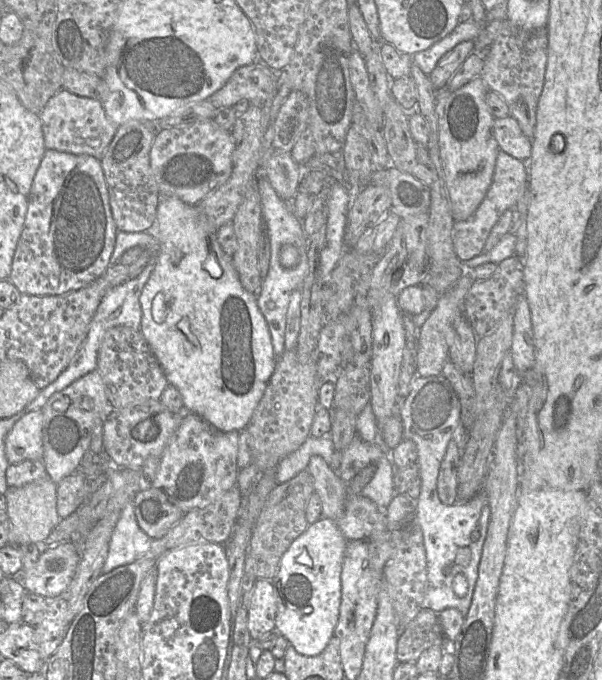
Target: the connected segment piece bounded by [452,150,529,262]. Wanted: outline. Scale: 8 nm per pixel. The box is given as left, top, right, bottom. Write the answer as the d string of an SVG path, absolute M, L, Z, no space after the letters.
M499 150L492 183L485 198L471 217L454 223L452 229L453 247L460 261L467 261L483 252L493 226L506 210L515 207L527 187L529 187L529 167L524 162Z

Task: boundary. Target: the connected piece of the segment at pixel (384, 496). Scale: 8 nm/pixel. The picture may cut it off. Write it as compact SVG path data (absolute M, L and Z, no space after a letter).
M390 455L380 457L372 479L360 494L372 500L379 508L386 509L396 494L393 485L394 472Z

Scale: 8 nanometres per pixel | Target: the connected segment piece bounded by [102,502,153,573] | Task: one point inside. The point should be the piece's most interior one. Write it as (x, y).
(128, 543)

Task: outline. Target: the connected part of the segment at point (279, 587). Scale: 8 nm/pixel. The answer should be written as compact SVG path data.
M321 517L291 543L281 558L278 574L271 580L277 601L275 627L301 655L317 656L334 636L347 542L334 521Z

